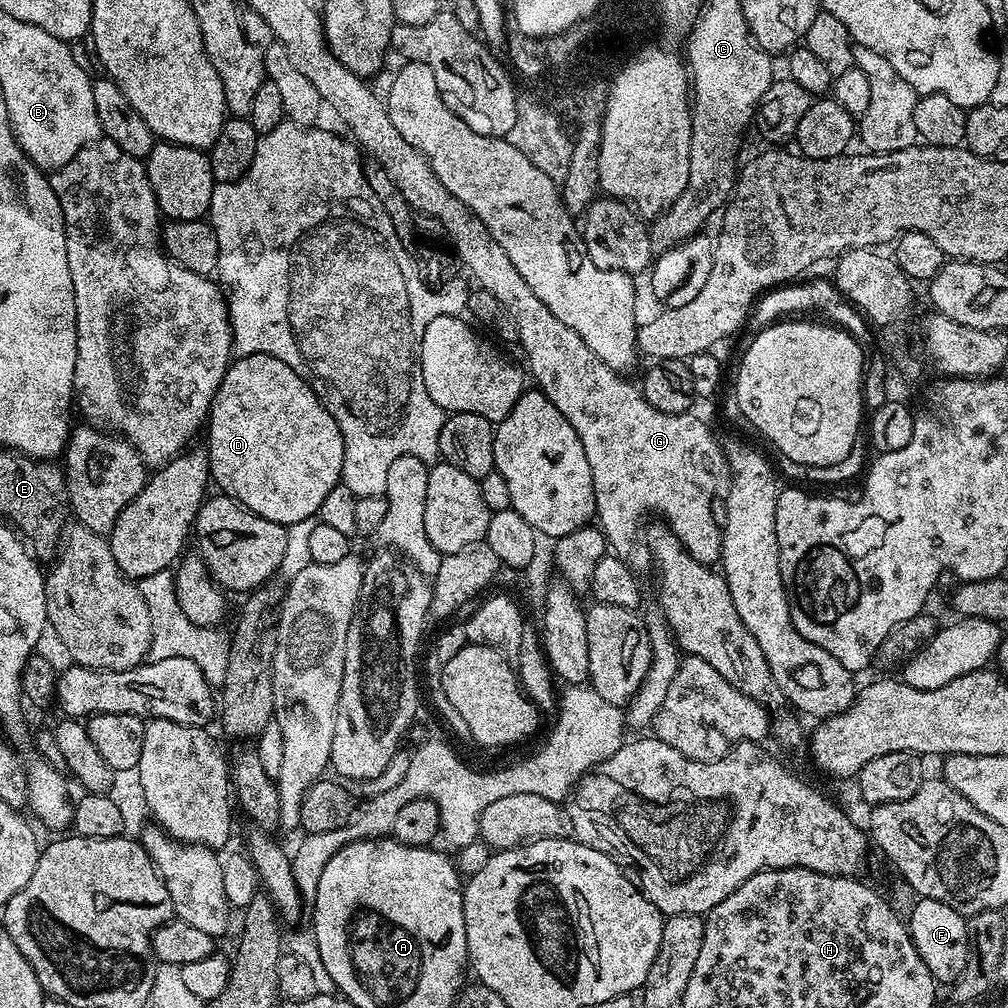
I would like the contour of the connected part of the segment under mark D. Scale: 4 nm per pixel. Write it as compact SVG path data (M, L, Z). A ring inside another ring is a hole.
M259 352L258 354L250 354L249 356L233 359L212 399L210 415L206 421L207 432L208 470L215 487L217 484L220 487L217 489L223 495L232 497L233 500L238 501L242 506L246 506L254 514L258 514L270 522L293 526L292 524L300 524L303 520L309 519L308 521L311 521L319 513L326 494L330 494L330 490L334 490L334 486L341 483L340 475L342 474L342 462L344 461L344 443L342 442L342 434L338 430L338 422L334 422L334 418L328 413L326 406L322 406L322 402L314 394L311 386L301 376L294 374L294 370L290 370L290 366L286 366L286 362L282 362L270 354Z

